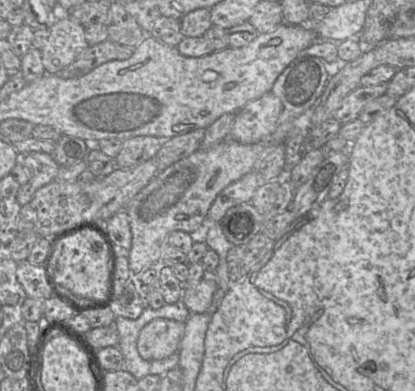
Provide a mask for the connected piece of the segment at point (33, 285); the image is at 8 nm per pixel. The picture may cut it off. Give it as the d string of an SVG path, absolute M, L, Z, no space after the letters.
M28 260L17 263L16 276L27 297L42 300L57 298L48 265L35 265Z

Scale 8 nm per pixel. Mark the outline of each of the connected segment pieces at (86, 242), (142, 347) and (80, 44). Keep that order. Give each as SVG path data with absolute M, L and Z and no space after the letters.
M85 229L63 238L55 246L51 267L55 281L86 300L108 300L111 294L113 252L102 234Z
M156 318L146 324L139 333L137 350L144 360L164 359L179 348L185 322Z
M62 14L49 28L49 37L41 48L46 73L57 74L72 64L87 48L84 26Z

